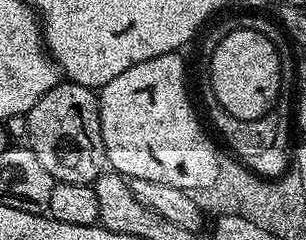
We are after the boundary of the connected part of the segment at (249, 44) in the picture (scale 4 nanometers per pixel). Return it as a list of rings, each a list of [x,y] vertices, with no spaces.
[[[252,30],[230,32],[207,60],[208,78],[212,81],[211,97],[216,98],[230,116],[249,122],[261,118],[277,105],[276,97],[282,89],[279,56],[266,36]]]

